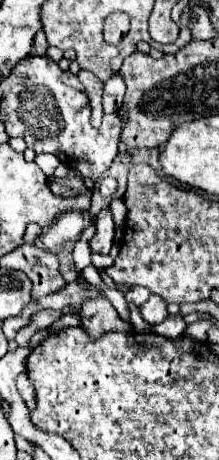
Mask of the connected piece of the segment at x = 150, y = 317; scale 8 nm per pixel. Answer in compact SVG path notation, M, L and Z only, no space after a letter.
M151 295L149 301L139 307L139 313L149 325L157 325L169 315L167 313L167 303L159 295Z

